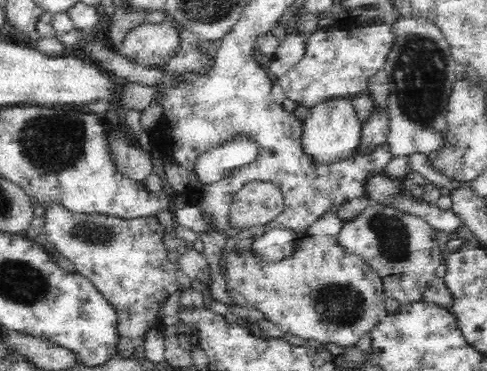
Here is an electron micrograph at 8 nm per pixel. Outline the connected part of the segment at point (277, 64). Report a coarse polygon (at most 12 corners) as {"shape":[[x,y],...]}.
{"shape":[[293,30],[265,68],[278,79],[301,62],[307,37]]}

